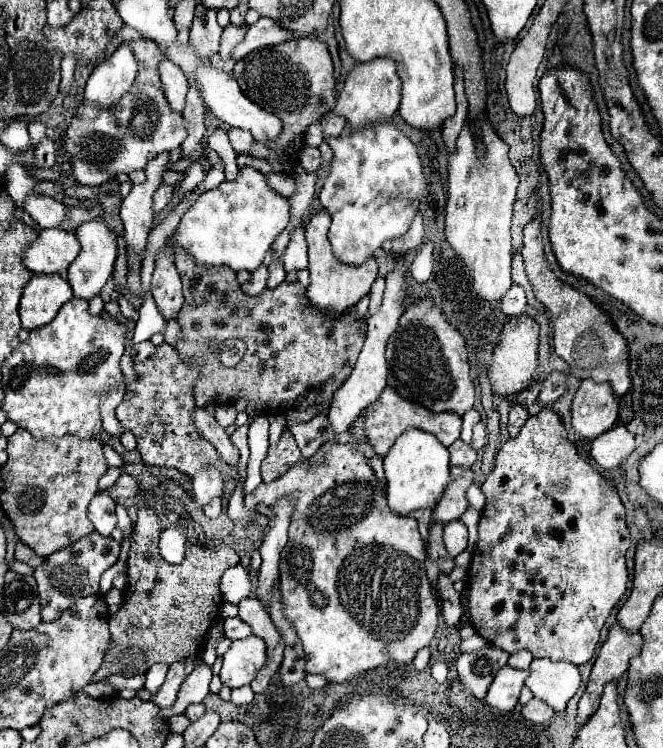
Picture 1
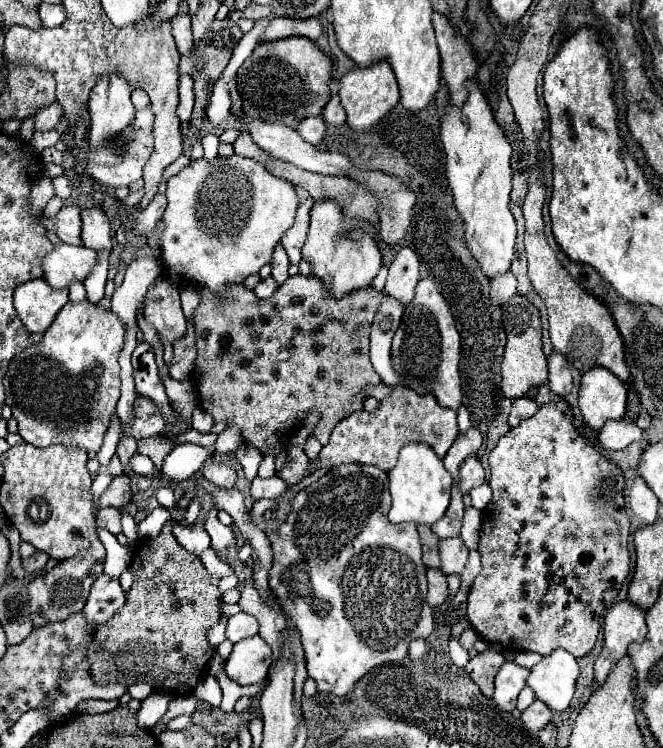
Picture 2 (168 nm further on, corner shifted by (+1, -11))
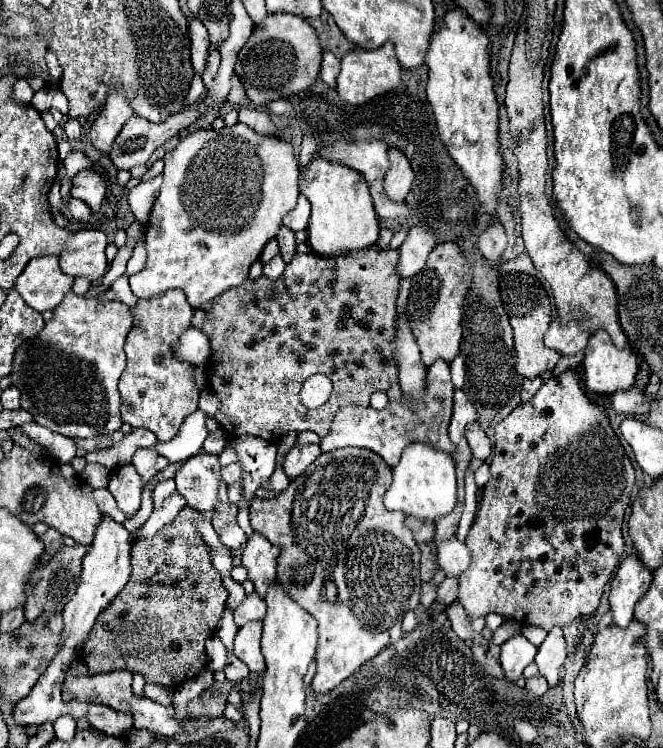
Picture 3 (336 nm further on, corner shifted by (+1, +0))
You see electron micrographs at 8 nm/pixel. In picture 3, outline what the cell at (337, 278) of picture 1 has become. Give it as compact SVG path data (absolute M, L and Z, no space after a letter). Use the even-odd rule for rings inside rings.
M320 155L302 171L300 191L312 203L312 215L308 223L308 243L318 255L340 255L348 251L368 249L376 245L380 237L380 223L374 213L374 205L360 173L348 169L346 165L330 163Z

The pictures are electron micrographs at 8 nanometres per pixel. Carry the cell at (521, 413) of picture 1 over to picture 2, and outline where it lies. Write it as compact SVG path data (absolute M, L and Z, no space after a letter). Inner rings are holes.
M518 398L514 400L514 406L512 406L512 412L510 412L510 418L508 418L508 424L514 428L518 426L522 420L534 416L534 412L538 410L538 404L532 400L532 398Z

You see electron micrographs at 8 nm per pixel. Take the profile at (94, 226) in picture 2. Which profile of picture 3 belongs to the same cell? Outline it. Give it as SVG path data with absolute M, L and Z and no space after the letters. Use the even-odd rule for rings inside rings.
M80 171L74 177L74 185L72 185L72 197L82 199L92 213L98 213L102 209L102 201L106 195L106 183L98 173L88 173L88 171Z

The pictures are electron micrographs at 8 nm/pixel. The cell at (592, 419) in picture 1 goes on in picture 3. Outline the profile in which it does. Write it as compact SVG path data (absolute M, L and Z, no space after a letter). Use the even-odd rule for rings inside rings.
M598 331L590 337L586 347L586 359L582 365L586 389L598 395L614 395L616 391L628 391L634 383L638 361L630 347L616 349L606 331Z

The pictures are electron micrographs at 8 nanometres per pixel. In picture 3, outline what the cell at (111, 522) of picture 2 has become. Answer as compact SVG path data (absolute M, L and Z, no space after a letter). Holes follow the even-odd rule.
M124 465L114 471L110 477L108 491L114 495L118 509L132 517L140 509L140 495L142 495L142 481L134 469L134 465Z

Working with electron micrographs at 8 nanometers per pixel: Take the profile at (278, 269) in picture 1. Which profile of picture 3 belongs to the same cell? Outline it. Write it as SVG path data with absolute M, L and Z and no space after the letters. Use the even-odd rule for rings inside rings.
M280 227L280 233L276 237L278 245L280 245L280 255L284 259L284 263L290 263L292 255L296 253L296 243L294 243L294 233L288 227Z

